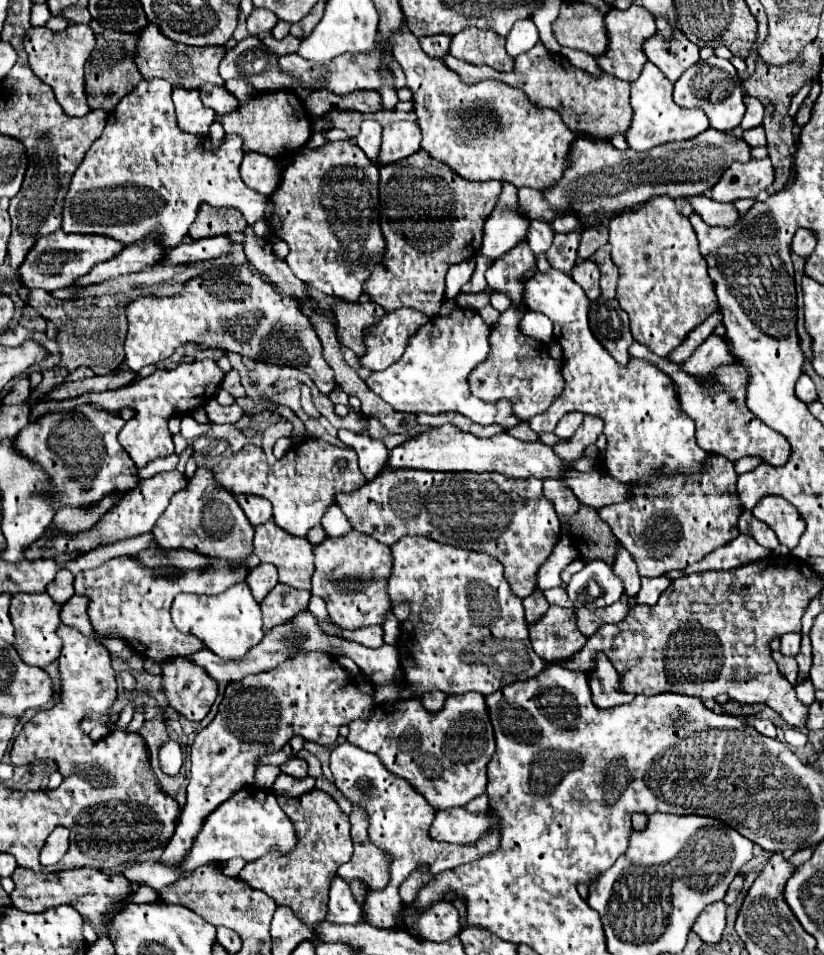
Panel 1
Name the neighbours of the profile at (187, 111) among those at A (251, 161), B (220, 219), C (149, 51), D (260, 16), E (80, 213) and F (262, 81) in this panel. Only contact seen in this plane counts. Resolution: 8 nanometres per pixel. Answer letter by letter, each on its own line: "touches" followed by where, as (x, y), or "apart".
A: apart
B: apart
C: touches (185, 88)
D: apart
E: touches (177, 120)
F: apart

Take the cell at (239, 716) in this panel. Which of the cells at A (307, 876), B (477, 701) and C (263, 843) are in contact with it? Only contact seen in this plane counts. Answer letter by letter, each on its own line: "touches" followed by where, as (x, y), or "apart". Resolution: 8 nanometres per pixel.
A: apart
B: touches (362, 717)
C: touches (208, 817)

